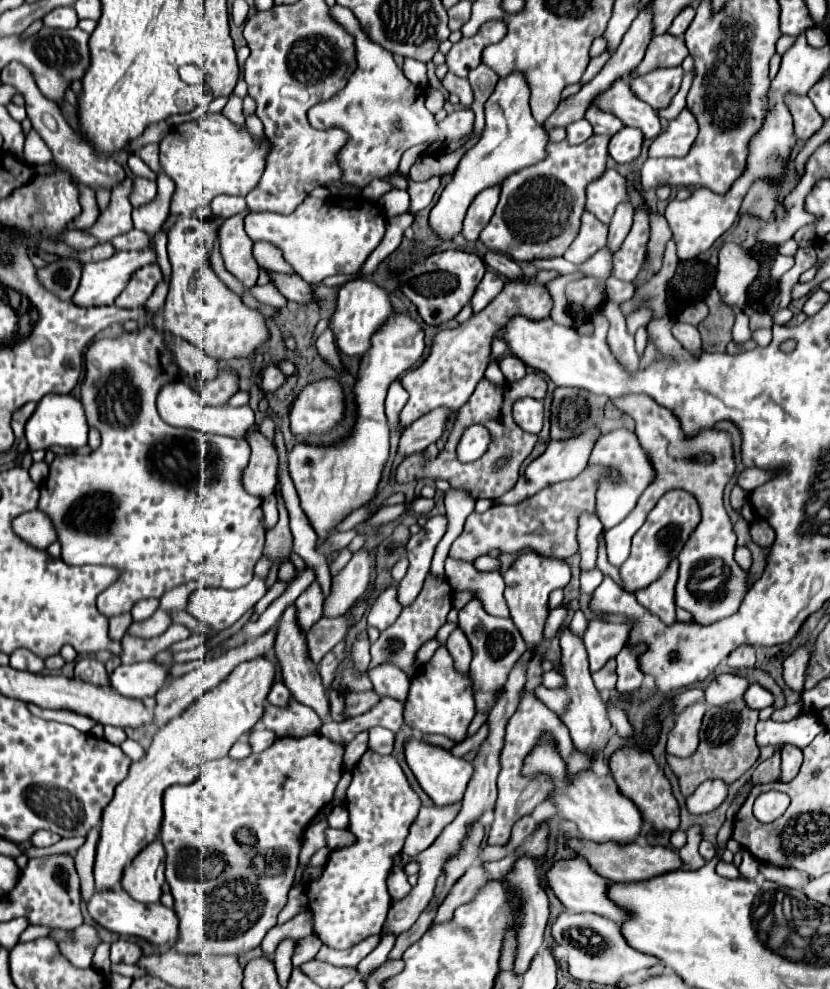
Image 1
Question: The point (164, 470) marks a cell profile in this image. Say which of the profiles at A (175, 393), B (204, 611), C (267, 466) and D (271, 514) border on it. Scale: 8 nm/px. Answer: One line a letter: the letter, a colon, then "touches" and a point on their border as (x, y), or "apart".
A: touches (203, 401)
B: touches (228, 588)
C: touches (242, 471)
D: touches (263, 515)

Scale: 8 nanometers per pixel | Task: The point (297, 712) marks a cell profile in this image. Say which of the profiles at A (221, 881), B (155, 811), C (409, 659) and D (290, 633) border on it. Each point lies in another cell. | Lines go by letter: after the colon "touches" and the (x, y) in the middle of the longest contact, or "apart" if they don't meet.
A: touches (298, 736)
B: touches (263, 714)
C: apart
D: touches (309, 707)

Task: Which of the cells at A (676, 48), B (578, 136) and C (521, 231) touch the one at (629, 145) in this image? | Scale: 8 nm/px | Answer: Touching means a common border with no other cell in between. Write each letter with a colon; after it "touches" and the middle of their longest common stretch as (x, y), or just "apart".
A: apart
B: apart
C: touches (606, 146)

